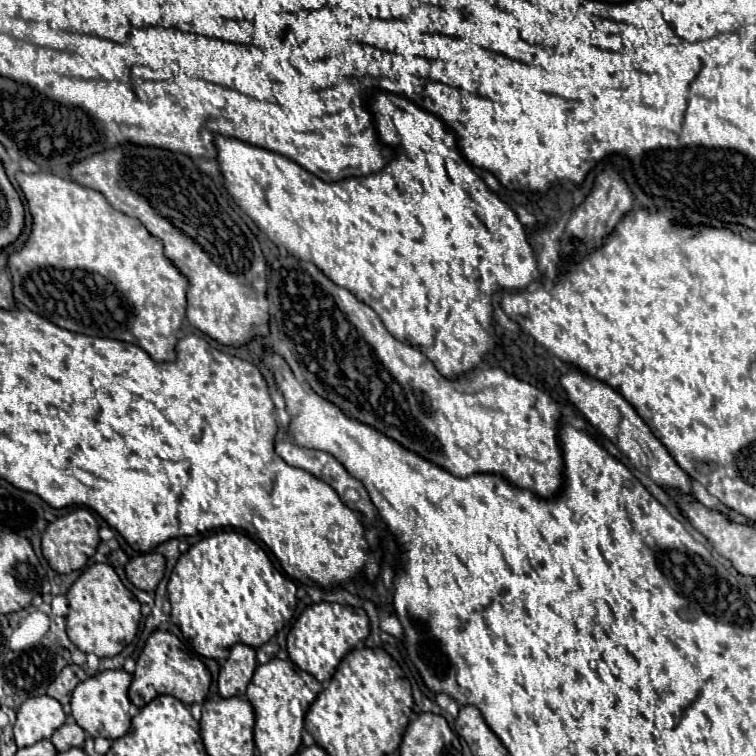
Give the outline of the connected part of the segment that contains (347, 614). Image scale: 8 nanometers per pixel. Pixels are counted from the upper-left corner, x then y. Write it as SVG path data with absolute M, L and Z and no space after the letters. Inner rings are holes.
M321 601L309 605L293 623L287 635L287 653L289 659L301 671L307 671L317 681L327 683L329 677L335 673L341 657L351 649L355 649L355 645L363 641L367 635L369 635L369 617L361 607Z

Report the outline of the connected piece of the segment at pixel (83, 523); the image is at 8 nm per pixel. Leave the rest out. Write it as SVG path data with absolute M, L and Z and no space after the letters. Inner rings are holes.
M83 507L49 523L41 535L41 549L43 549L43 557L49 561L51 569L55 569L57 573L71 573L71 571L85 567L85 563L93 557L93 553L101 541L97 529L99 527L97 527L93 513Z

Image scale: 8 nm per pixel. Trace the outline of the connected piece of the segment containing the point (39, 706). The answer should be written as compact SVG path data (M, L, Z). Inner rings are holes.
M49 695L29 697L17 711L13 737L17 747L29 747L39 739L49 739L55 729L65 723L65 713L59 701Z

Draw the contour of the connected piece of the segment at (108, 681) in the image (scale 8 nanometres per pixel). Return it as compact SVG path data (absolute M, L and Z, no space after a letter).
M123 669L115 671L101 671L99 675L87 677L81 681L71 695L71 715L77 721L77 725L89 733L91 737L105 737L105 739L117 739L123 737L129 731L129 685L131 685L131 675L125 673Z

